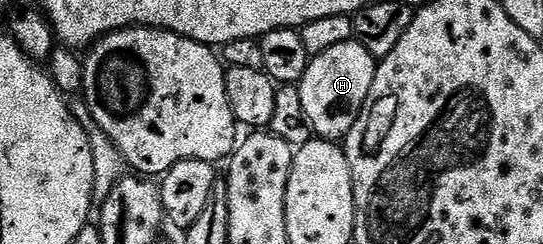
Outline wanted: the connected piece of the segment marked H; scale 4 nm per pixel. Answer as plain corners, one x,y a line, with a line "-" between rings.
356,39
347,43
339,43
336,47
323,51
323,55
312,58
300,84
303,86
305,94
303,111
307,111
307,119
318,138
334,143
344,142
351,127
355,127
355,123
367,103
367,95
371,95
371,83
375,83
378,64
378,58
372,57
367,51
367,47
363,47

